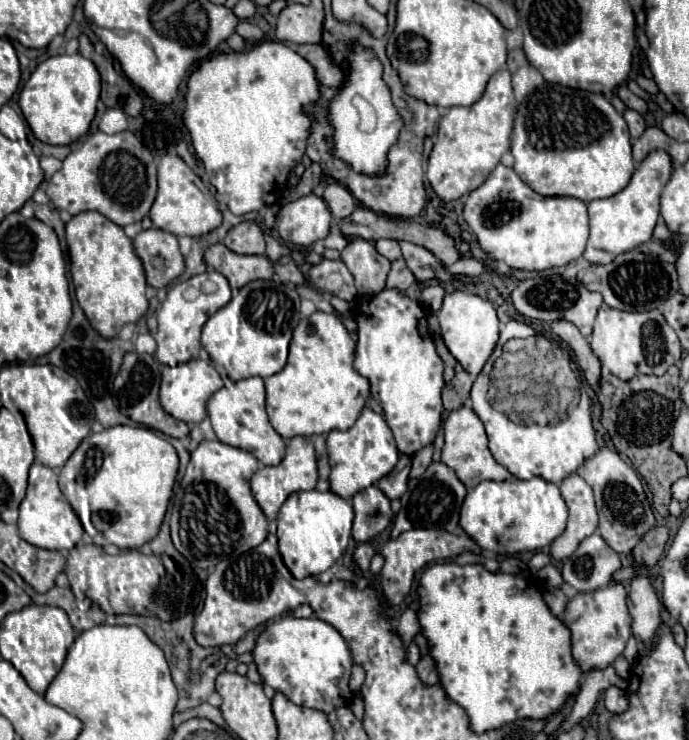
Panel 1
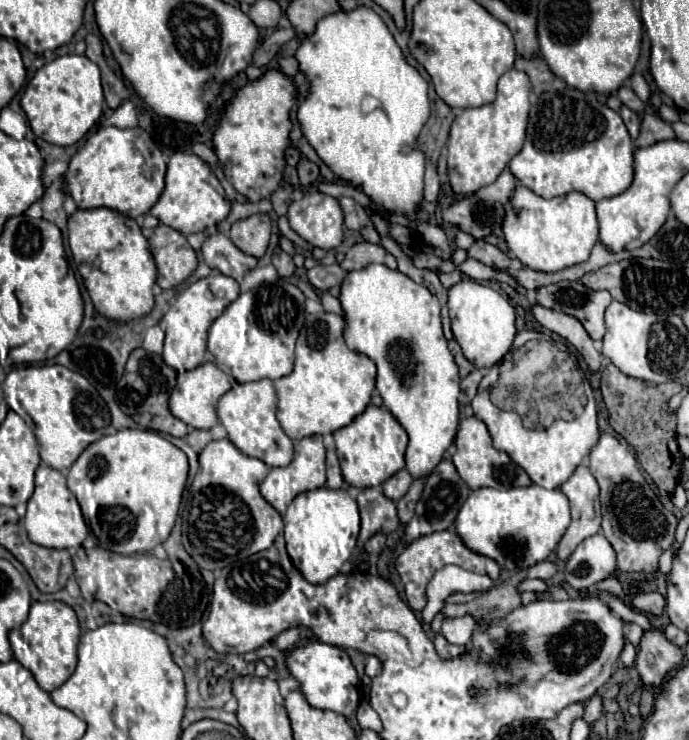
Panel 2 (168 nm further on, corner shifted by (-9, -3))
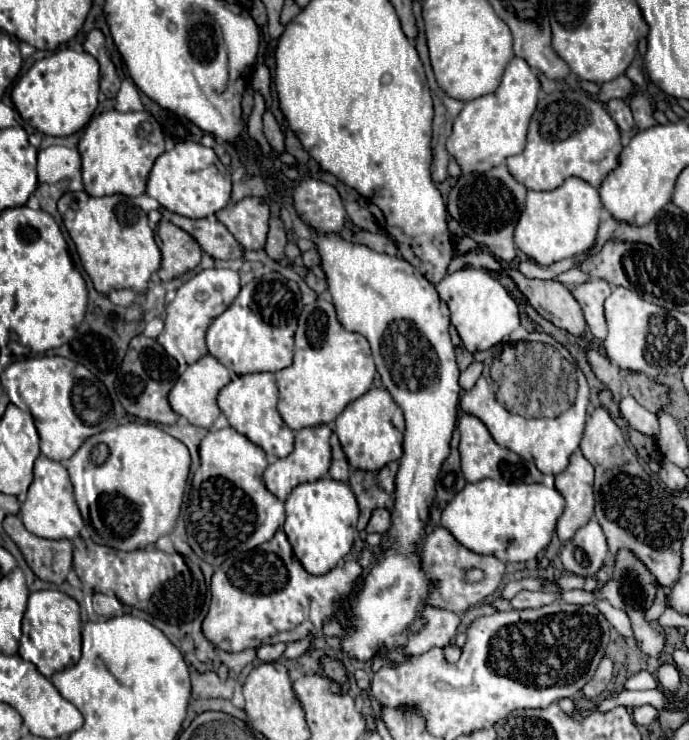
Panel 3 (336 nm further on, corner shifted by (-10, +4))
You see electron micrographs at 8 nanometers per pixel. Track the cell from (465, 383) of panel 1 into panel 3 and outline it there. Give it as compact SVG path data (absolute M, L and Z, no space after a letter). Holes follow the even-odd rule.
M471 363L463 373L461 373L461 379L459 379L459 385L461 385L461 389L471 389L473 385L475 385L475 381L479 379L479 375L481 375L481 371L483 371L483 363Z

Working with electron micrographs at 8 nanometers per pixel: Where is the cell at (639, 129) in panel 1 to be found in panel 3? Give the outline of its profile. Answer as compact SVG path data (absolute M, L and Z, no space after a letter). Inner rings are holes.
M611 99L607 103L607 111L609 115L615 119L615 123L619 125L619 129L623 133L629 133L635 125L633 121L633 115L631 115L631 109L629 109L629 103L625 99Z

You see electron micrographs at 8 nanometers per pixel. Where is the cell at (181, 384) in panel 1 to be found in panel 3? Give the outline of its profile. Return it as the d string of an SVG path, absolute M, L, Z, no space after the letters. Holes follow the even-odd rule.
M205 355L197 363L189 365L187 371L177 379L177 383L173 385L173 389L169 393L169 403L171 403L173 411L177 415L183 415L189 423L209 429L213 425L213 421L221 415L221 411L217 407L217 393L229 381L231 381L229 371L215 357Z

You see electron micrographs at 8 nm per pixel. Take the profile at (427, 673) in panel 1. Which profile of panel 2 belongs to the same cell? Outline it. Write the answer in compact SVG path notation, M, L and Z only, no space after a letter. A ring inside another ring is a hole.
M436 634L434 638L432 638L432 642L434 642L434 646L436 646L436 652L442 656L442 658L456 658L458 654L462 654L462 652L466 652L466 648L464 646L454 646L454 644L450 644L450 642L446 642L446 638L442 636L442 634Z

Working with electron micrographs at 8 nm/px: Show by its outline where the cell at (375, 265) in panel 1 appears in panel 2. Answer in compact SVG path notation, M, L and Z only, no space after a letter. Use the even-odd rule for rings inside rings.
M358 242L354 244L348 252L346 258L340 262L344 270L360 270L366 264L386 264L388 268L396 268L396 260L390 252L386 252L380 244L370 244L370 242Z

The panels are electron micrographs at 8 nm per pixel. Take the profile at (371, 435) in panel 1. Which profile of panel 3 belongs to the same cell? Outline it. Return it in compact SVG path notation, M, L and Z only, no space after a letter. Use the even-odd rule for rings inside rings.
M371 387L363 397L351 401L335 421L335 433L341 441L349 465L373 473L377 473L387 463L401 459L403 431L405 431L403 413L399 405L393 401L393 397L387 393L387 389L383 387L381 389Z

